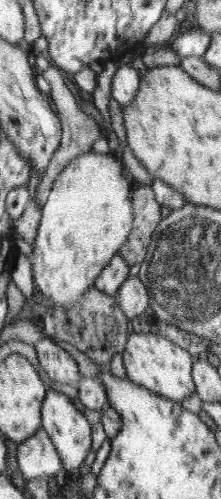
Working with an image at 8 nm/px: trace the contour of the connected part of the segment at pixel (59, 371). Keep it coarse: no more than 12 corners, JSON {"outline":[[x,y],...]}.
{"outline":[[51,337],[34,346],[52,381],[80,379],[76,361]]}

